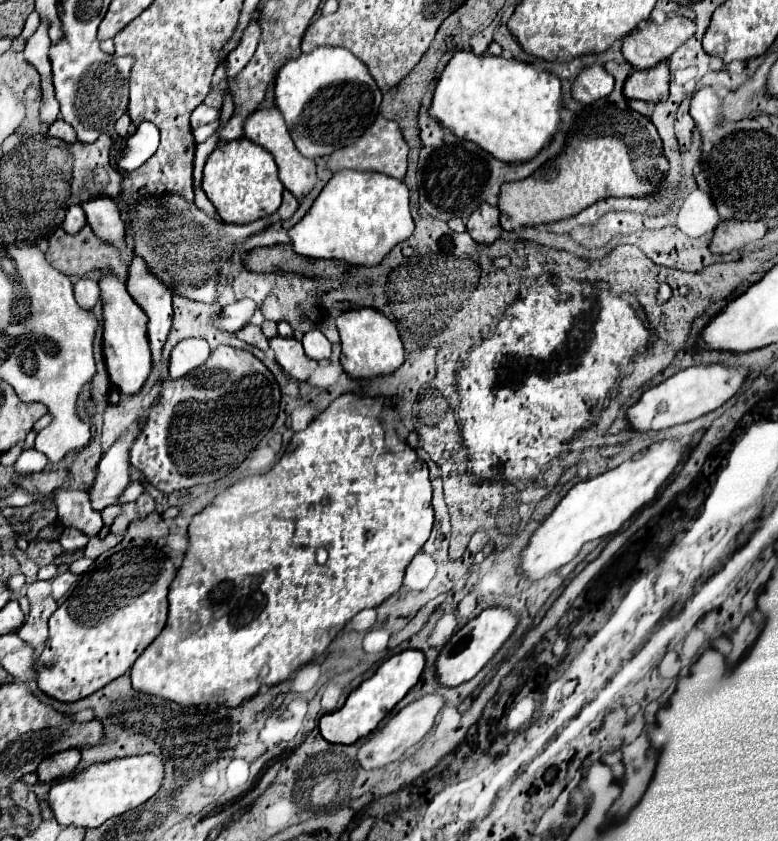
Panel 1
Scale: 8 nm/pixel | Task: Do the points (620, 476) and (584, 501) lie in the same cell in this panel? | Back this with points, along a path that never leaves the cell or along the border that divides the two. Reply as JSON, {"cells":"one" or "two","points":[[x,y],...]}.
{"cells":"one","points":[[604,496]]}

